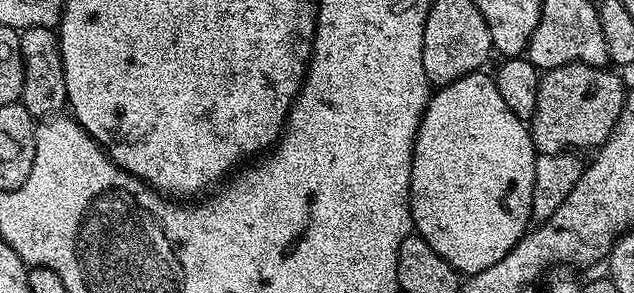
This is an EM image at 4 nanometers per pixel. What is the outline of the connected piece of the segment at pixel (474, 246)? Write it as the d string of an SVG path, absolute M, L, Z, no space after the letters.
M483 70L471 71L466 77L439 88L429 98L428 108L424 110L424 116L416 134L416 144L412 154L412 176L408 190L408 208L412 210L412 225L415 234L423 237L426 245L430 245L430 249L434 249L434 253L438 253L438 257L442 257L442 261L446 261L464 277L482 273L482 269L490 269L490 265L502 261L502 257L506 257L506 253L510 253L510 249L514 249L516 242L524 236L524 232L529 230L530 224L533 222L534 165L538 152L532 143L532 132L525 120L514 117L514 113L510 113L506 101L502 101L502 93L498 93L495 78L491 74L484 74Z

